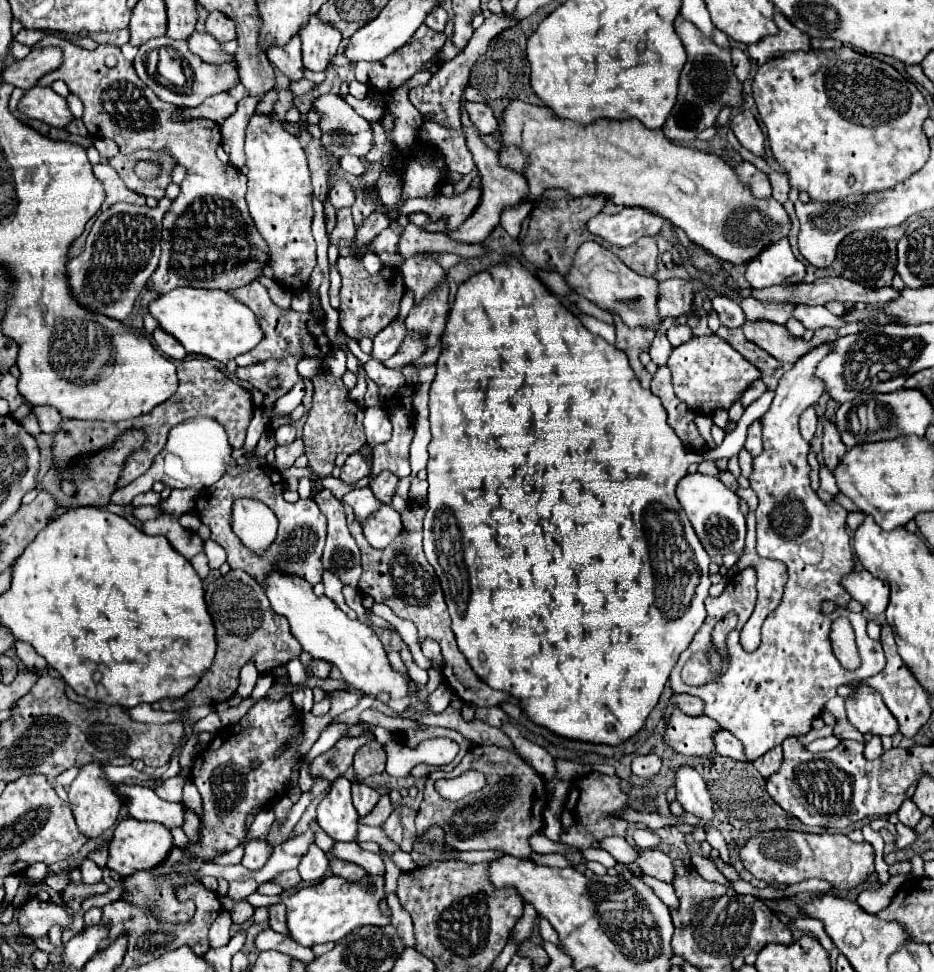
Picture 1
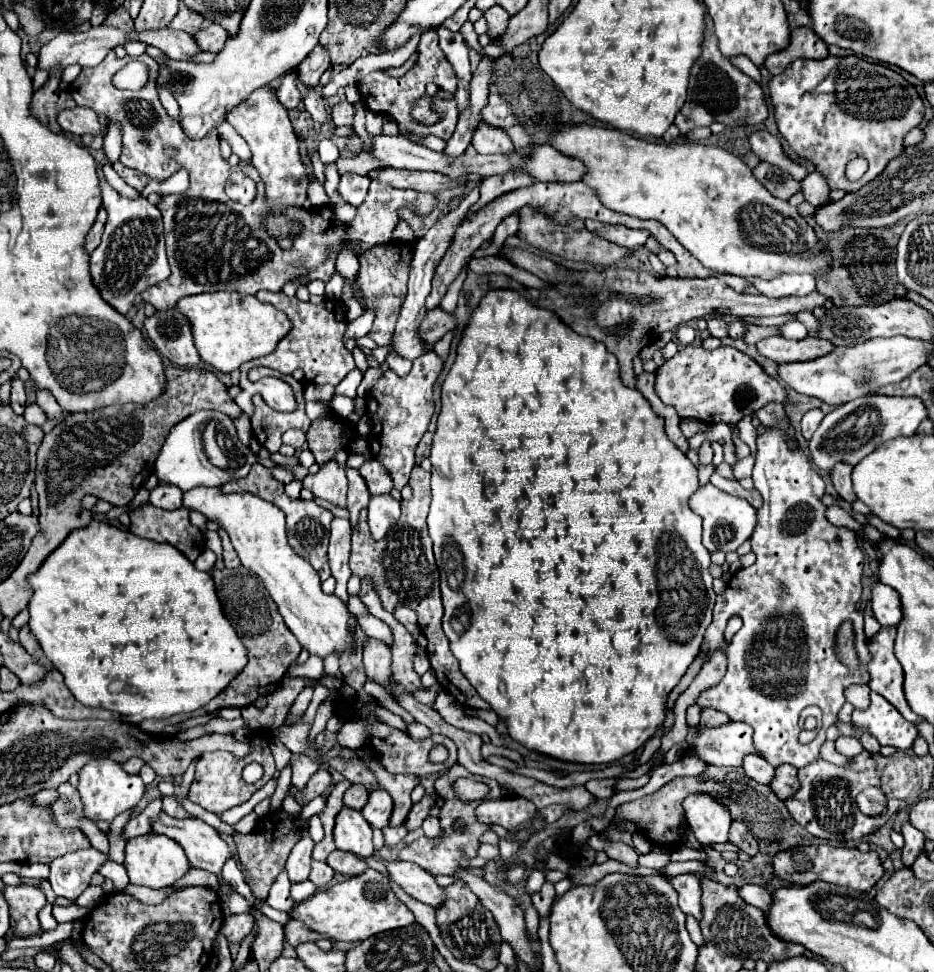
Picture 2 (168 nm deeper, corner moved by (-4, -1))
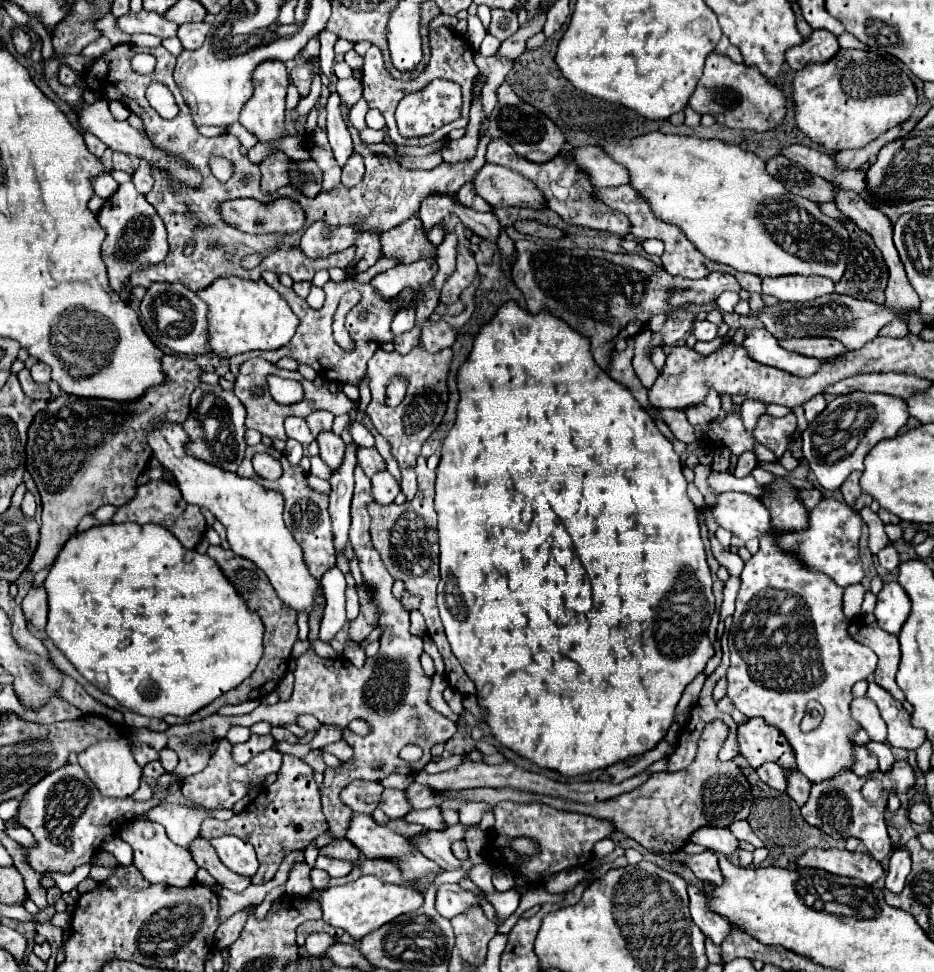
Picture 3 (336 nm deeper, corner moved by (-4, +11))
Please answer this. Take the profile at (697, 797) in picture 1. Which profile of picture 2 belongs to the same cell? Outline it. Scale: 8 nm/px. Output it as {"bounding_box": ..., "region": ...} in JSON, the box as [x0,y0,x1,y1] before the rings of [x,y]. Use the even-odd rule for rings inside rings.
{"bounding_box":[685,794,731,846],"region":[[[693,794],[685,798],[685,818],[693,828],[697,840],[703,846],[711,846],[715,842],[727,842],[727,832],[731,826],[729,810],[709,794]]]}

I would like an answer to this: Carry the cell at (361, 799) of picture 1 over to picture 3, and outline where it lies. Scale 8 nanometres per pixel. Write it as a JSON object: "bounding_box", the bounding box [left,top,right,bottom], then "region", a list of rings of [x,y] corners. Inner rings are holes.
{"bounding_box":[379,788,411,820],"region":[[[395,788],[383,790],[379,808],[381,808],[391,820],[395,820],[395,818],[405,818],[405,814],[411,812],[411,804],[409,804],[405,792],[403,792],[403,790],[395,790]]]}

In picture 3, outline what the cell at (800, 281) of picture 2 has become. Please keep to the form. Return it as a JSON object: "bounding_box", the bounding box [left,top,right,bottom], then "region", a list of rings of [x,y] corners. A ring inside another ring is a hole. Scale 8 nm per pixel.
{"bounding_box":[763,276,835,302],"region":[[[781,276],[763,280],[763,294],[771,294],[781,302],[809,302],[833,292],[835,284],[823,276]]]}

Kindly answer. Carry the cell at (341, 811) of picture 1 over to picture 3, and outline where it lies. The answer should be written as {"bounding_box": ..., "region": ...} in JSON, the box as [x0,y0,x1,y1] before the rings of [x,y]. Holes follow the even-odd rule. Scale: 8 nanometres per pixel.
{"bounding_box":[347,812,443,884],"region":[[[355,812],[353,820],[351,820],[351,826],[349,826],[349,830],[347,830],[347,838],[349,838],[367,858],[371,858],[371,860],[381,858],[381,860],[389,860],[389,862],[397,864],[399,870],[403,872],[403,878],[405,878],[407,882],[413,882],[413,884],[415,884],[415,882],[419,882],[423,876],[429,876],[429,874],[433,874],[433,872],[435,872],[435,874],[443,872],[433,860],[427,860],[415,846],[411,846],[405,836],[393,832],[393,830],[387,828],[387,826],[379,826],[371,816],[365,816],[365,814]]]}

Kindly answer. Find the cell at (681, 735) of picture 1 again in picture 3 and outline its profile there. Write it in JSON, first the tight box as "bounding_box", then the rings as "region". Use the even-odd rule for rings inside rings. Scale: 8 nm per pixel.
{"bounding_box":[737,718,797,770],"region":[[[751,718],[747,724],[741,724],[737,730],[739,752],[749,760],[753,768],[759,764],[775,762],[783,770],[797,770],[797,762],[793,760],[793,748],[777,728],[765,724],[761,718]]]}

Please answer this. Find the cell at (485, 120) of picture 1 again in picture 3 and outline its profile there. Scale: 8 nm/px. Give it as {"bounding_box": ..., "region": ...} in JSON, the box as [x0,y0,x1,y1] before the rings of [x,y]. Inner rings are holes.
{"bounding_box":[487,140,629,236],"region":[[[493,140],[487,146],[487,162],[507,166],[511,170],[521,172],[529,180],[533,180],[547,194],[549,210],[557,212],[565,222],[569,222],[573,226],[605,230],[605,232],[611,232],[611,234],[621,234],[621,236],[625,236],[629,232],[627,216],[623,216],[617,210],[605,208],[605,204],[601,204],[601,200],[597,200],[593,182],[585,176],[585,172],[581,172],[581,168],[577,168],[575,162],[569,162],[565,156],[555,156],[547,164],[533,164],[533,162],[517,156],[517,152],[513,152],[513,148],[505,140]]]}

